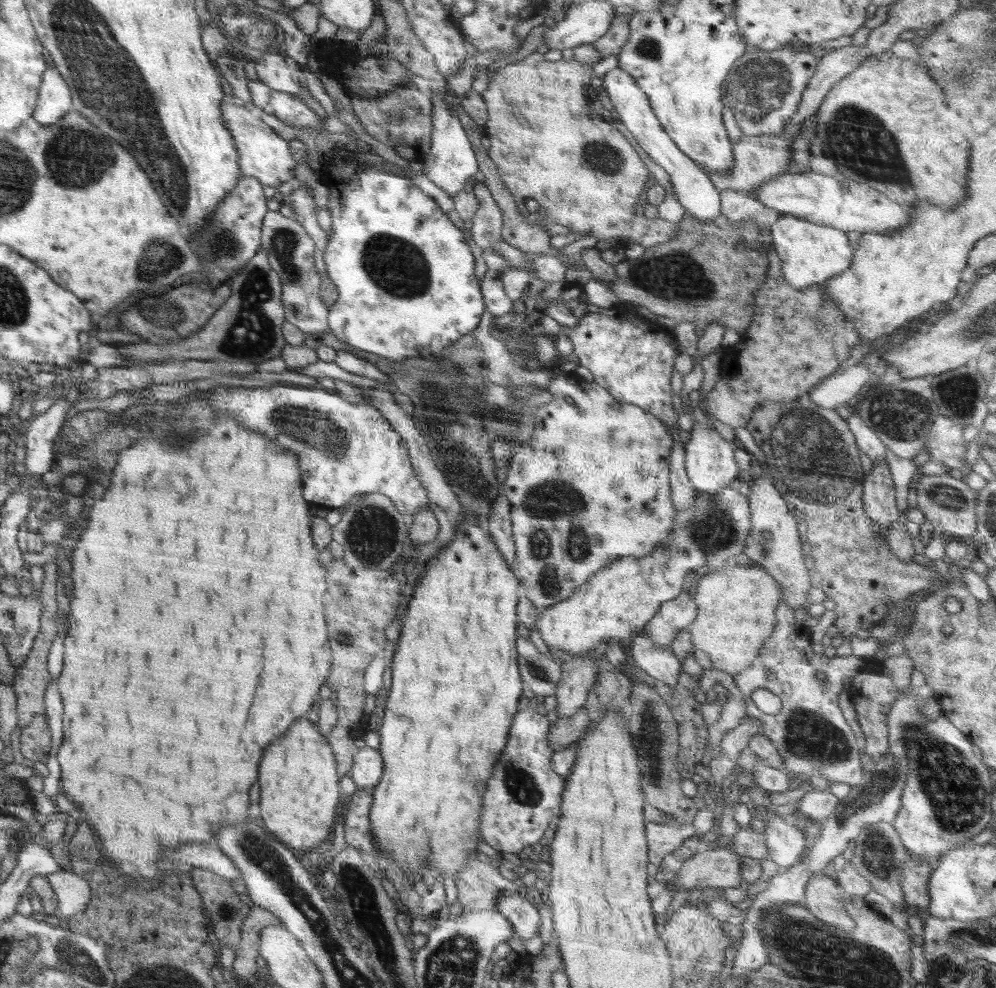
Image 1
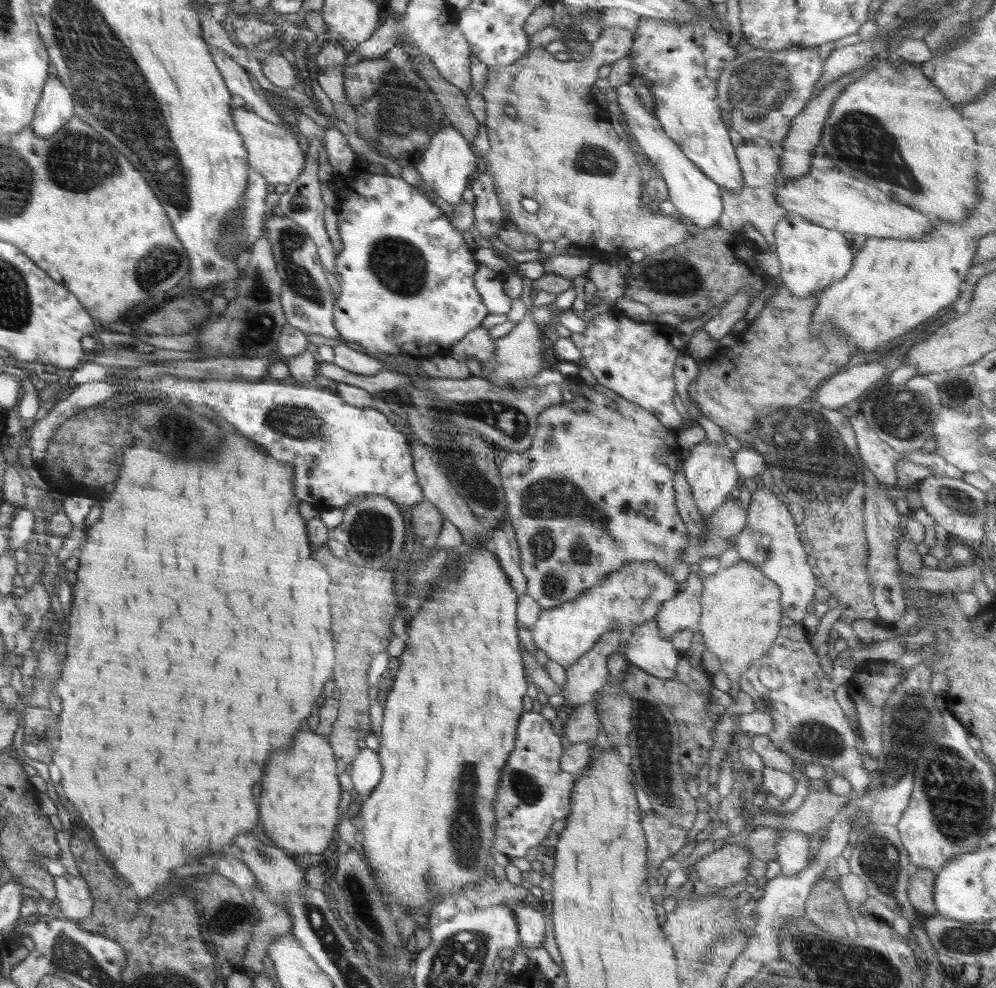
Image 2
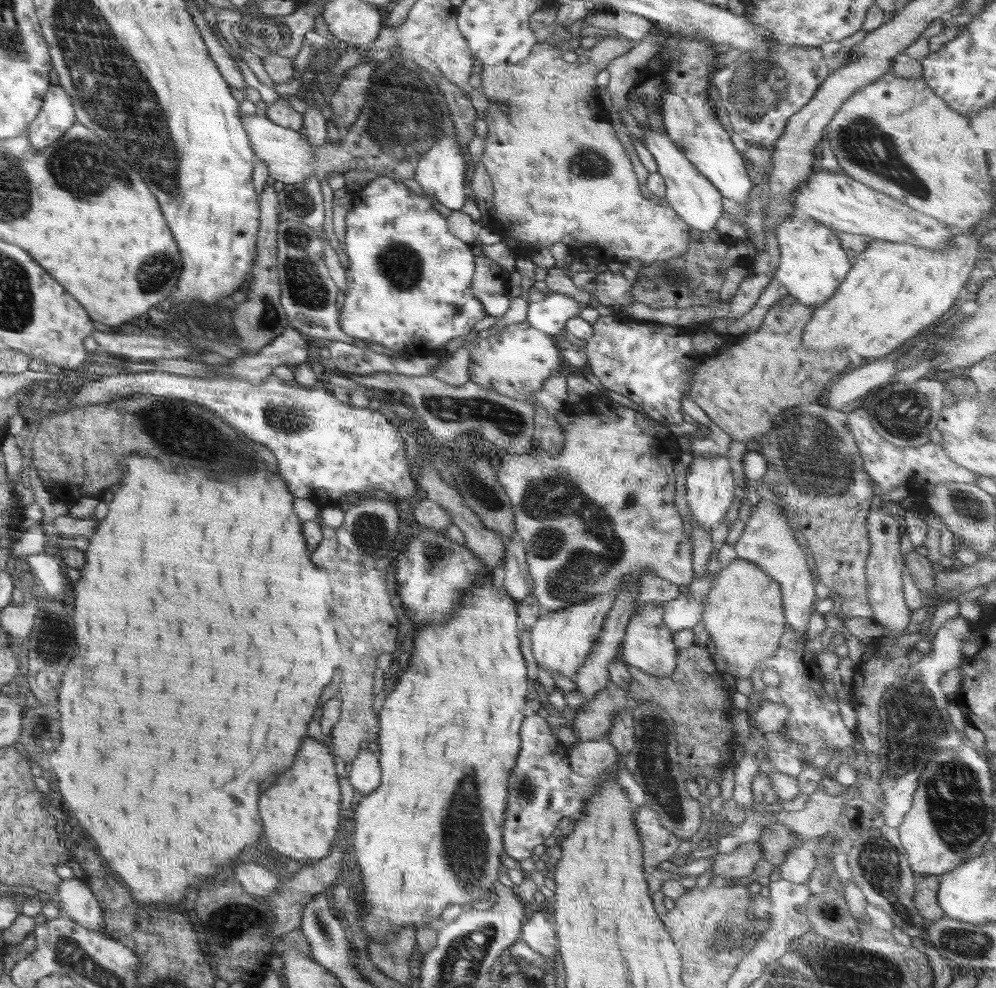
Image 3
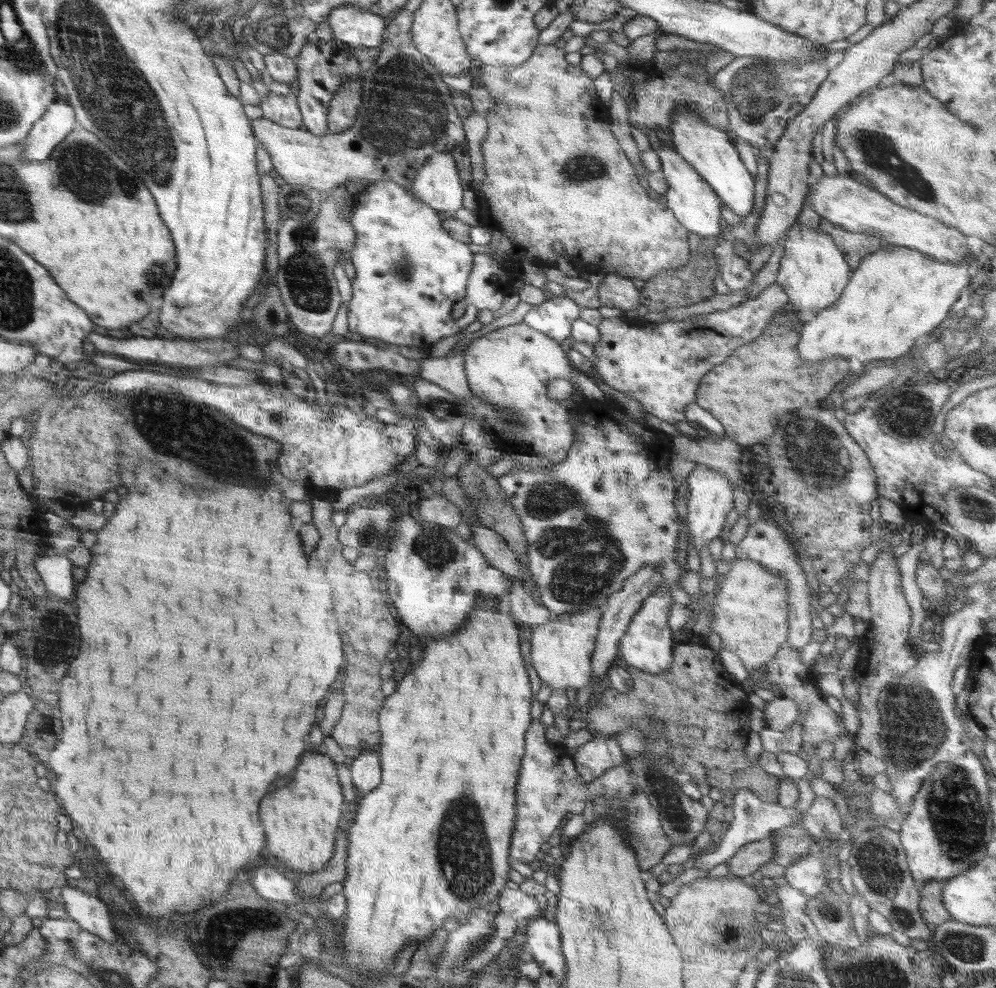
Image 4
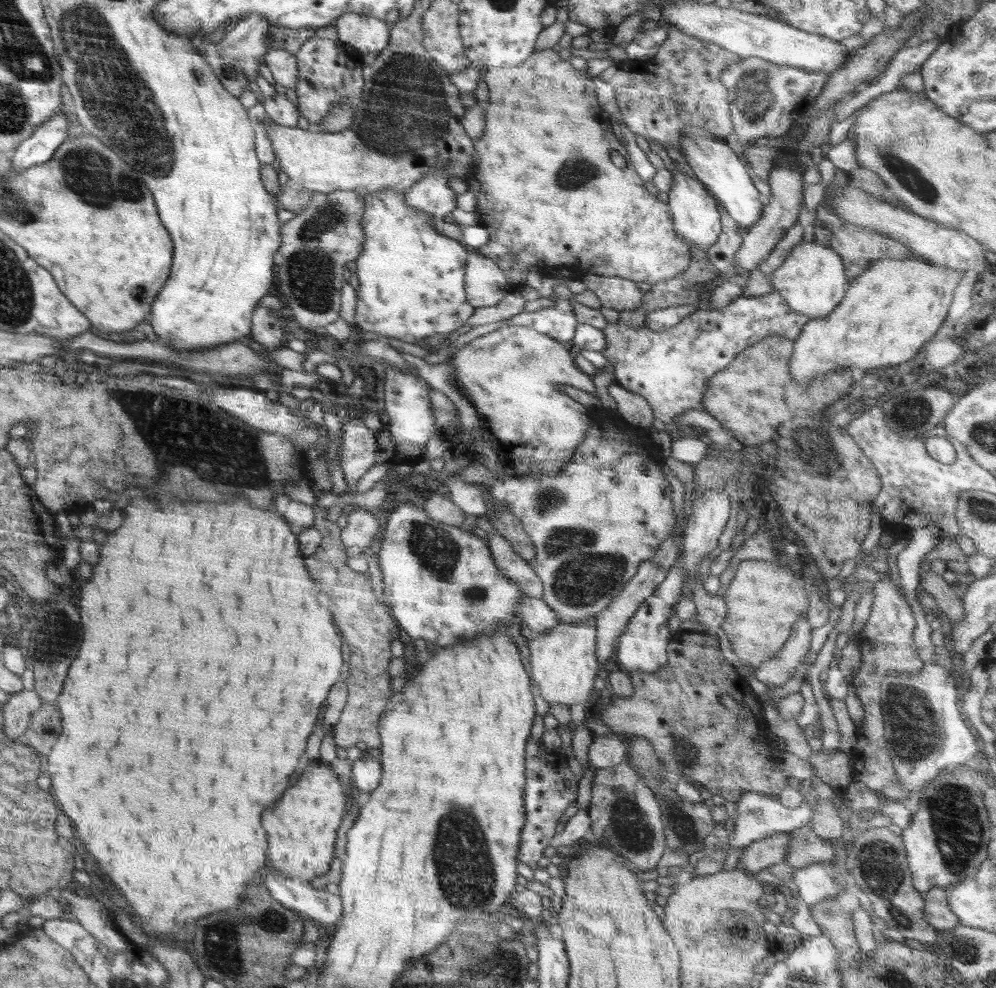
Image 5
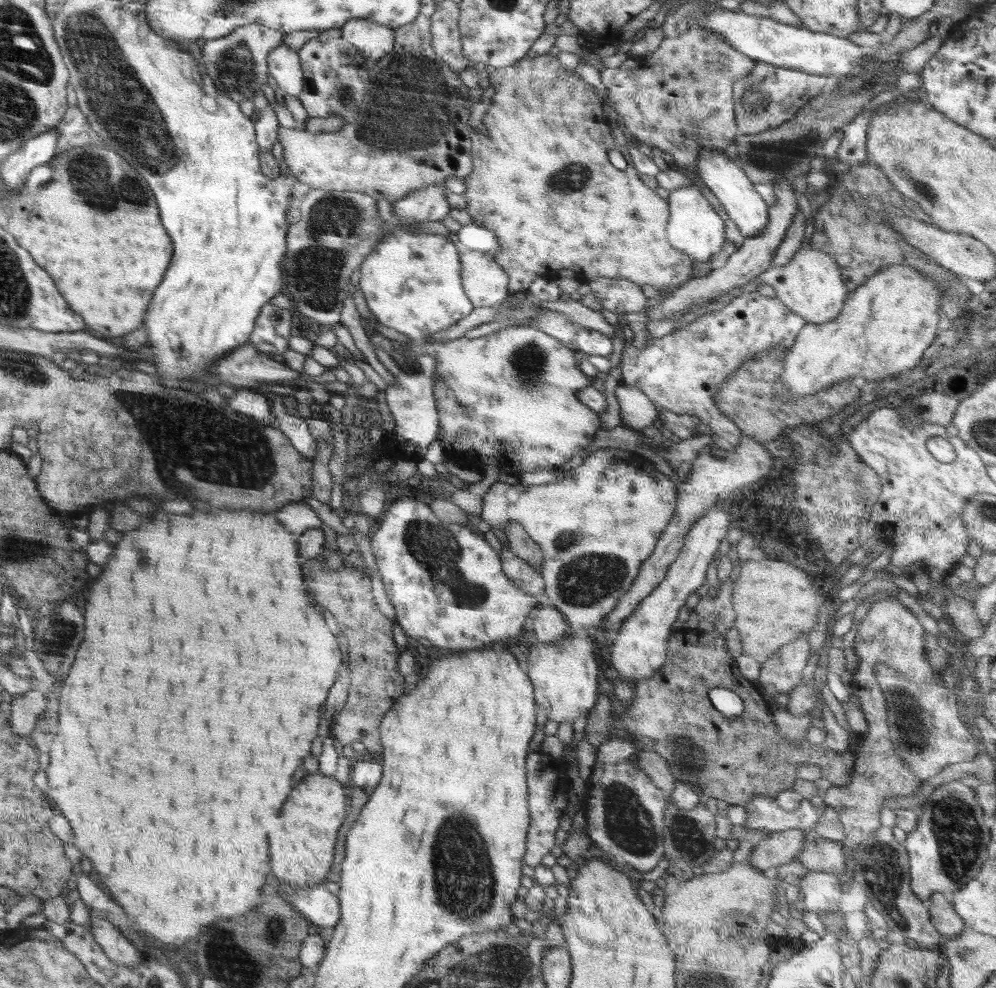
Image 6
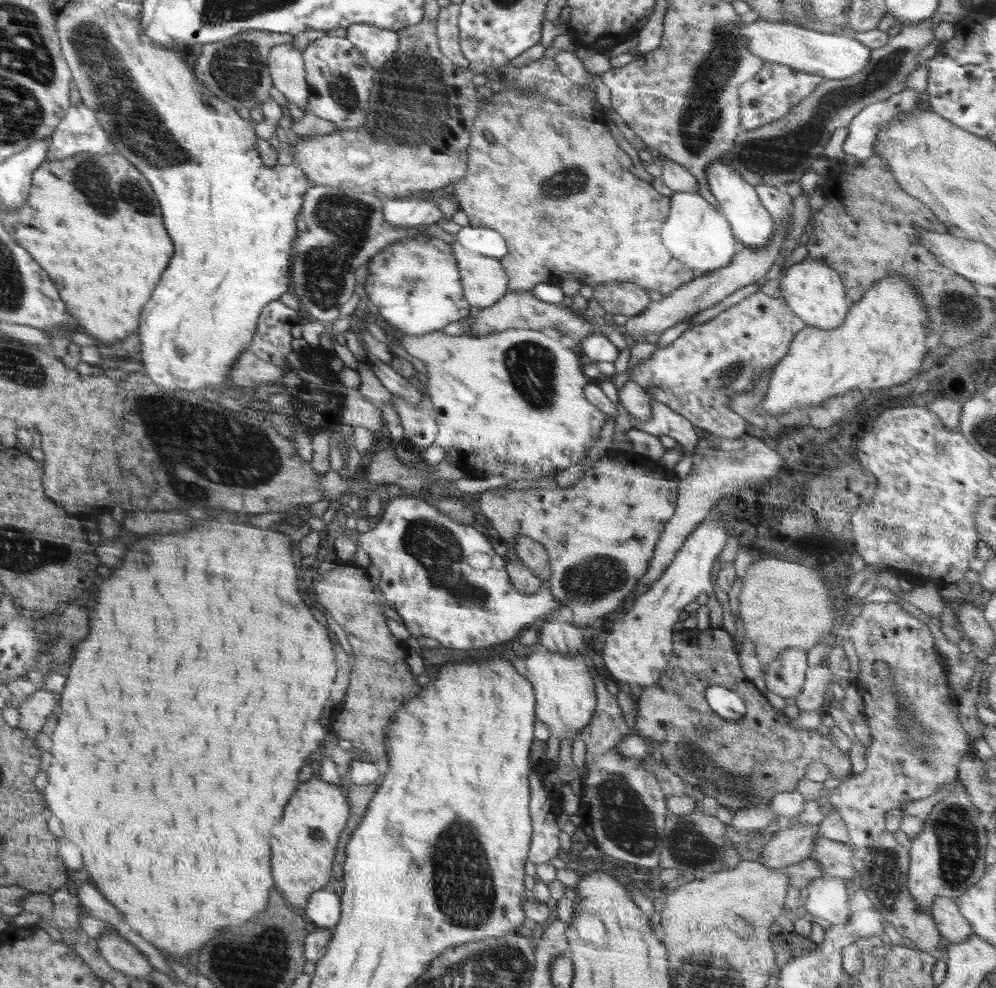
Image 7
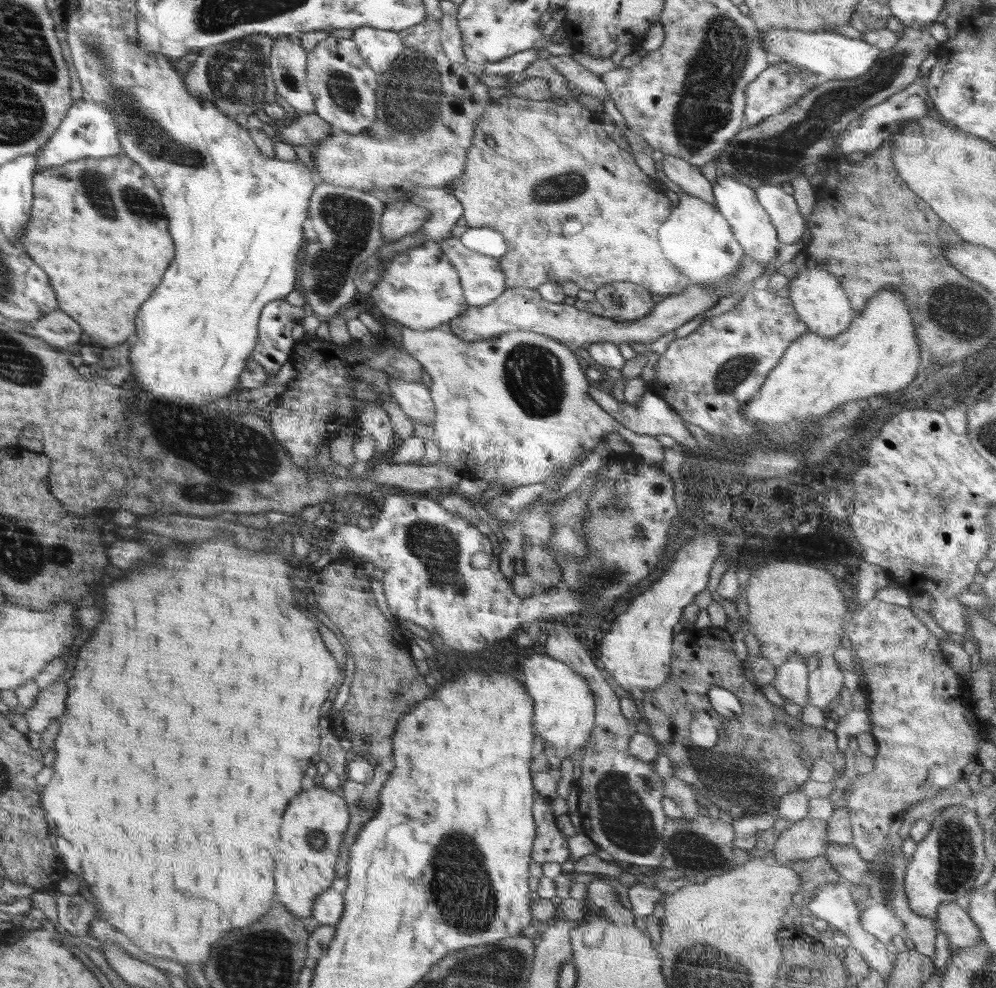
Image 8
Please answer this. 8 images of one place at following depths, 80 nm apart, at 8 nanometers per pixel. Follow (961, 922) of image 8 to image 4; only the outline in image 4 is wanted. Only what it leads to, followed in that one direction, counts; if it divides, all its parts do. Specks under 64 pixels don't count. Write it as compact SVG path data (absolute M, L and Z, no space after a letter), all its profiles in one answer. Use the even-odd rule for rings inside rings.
M936 879L925 882L919 888L919 909L922 918L932 926L944 924L951 918L951 914L944 908L941 896L945 881Z

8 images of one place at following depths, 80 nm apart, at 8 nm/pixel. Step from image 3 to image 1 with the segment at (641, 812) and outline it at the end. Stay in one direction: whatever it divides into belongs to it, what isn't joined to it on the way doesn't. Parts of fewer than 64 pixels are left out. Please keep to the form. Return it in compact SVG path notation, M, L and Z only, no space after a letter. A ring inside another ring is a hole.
M672 818L645 823L649 863L663 865L665 856L678 850L682 841L694 834L695 828L692 823L680 824Z

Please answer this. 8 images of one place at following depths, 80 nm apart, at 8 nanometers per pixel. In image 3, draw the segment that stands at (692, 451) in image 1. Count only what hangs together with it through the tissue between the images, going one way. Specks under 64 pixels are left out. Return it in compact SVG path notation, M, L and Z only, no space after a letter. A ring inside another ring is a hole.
M724 455L715 459L704 457L693 457L693 460L686 473L687 504L695 521L710 534L711 531L721 522L729 509L730 502L734 495L734 478L730 469L730 463Z

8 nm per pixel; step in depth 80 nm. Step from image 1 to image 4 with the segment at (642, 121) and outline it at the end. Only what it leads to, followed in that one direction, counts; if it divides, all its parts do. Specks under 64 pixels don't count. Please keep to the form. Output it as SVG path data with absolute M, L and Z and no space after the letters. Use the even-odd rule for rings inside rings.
M663 143L656 154L660 157L661 171L664 173L668 190L665 192L667 207L688 230L690 236L700 238L717 237L720 229L720 198L714 189L682 158L671 144Z

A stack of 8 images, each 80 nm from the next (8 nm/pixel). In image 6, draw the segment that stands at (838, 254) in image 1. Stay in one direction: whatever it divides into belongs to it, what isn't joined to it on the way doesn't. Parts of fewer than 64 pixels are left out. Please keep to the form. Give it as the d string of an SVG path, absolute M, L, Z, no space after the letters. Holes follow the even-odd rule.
M810 246L800 247L792 257L792 260L784 266L768 268L760 273L754 280L730 289L726 294L706 303L707 313L720 310L729 302L748 291L757 291L760 284L769 284L774 288L778 297L792 312L805 318L808 323L824 324L836 318L843 309L844 302L848 300L848 287L844 284L839 264L835 258L822 250L816 250Z

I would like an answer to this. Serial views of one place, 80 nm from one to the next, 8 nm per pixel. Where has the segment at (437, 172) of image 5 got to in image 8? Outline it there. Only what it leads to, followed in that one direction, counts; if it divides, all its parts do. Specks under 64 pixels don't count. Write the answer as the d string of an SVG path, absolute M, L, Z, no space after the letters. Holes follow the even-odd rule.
M392 203L386 206L380 222L385 245L419 230L426 221L428 221L427 208L406 203Z

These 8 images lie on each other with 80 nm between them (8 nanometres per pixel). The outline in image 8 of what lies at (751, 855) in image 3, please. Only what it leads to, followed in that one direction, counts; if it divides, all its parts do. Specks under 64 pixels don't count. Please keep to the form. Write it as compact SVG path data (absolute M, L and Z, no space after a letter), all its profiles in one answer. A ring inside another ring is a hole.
M803 818L780 832L773 844L772 859L780 865L823 856L830 844L827 821L821 818Z

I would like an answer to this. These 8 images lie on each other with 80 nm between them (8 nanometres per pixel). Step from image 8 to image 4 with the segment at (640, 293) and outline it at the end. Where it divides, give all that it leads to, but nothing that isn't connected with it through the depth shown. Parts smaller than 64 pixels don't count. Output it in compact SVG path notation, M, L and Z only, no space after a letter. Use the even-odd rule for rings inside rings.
M616 273L602 274L597 280L598 298L603 306L619 307L622 312L641 306L639 289L631 279Z

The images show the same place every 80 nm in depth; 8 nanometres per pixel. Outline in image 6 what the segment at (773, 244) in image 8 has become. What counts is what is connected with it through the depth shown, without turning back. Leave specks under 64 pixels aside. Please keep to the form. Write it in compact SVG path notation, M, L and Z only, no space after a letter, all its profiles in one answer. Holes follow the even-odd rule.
M706 148L698 156L696 170L701 181L718 198L720 204L724 206L726 214L745 239L758 236L766 228L769 219L769 206L764 202L760 193L755 189L755 184L747 177L742 167L738 166L738 162L730 159L723 150Z

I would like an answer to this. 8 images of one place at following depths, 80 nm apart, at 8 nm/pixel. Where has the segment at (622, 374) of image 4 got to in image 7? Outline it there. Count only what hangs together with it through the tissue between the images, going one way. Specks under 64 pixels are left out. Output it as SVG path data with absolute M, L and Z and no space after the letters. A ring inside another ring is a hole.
M757 291L722 311L703 324L688 327L680 337L655 352L630 372L632 382L639 384L644 392L662 404L687 418L694 426L713 435L738 439L746 434L751 424L729 407L729 398L742 394L753 387L762 372L773 370L775 364L788 352L796 333L807 324L798 318L782 297L772 297Z

